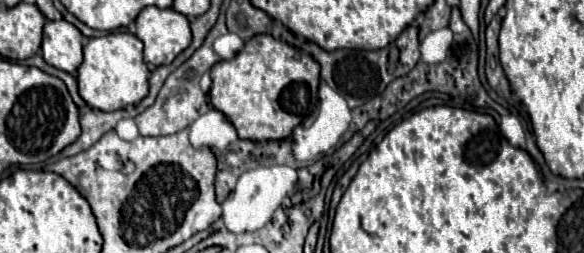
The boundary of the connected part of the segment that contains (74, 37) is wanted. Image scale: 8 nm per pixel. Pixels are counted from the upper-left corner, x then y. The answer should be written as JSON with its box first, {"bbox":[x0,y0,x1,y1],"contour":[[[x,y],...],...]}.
{"bbox":[41,22,83,74],"contour":[[[45,22],[43,26],[43,48],[41,54],[47,64],[75,74],[83,62],[83,34],[69,22]]]}

